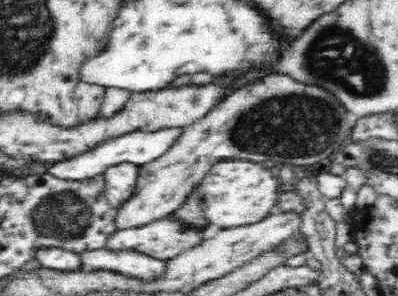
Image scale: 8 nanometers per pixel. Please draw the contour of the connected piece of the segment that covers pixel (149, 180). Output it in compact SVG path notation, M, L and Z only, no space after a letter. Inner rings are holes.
M270 74L264 76L260 83L242 86L240 89L236 89L228 94L227 97L222 99L222 101L220 101L214 109L209 111L208 115L206 115L203 119L200 119L190 127L184 128L180 137L174 141L164 155L161 155L158 159L154 159L154 161L151 161L150 163L139 166L140 171L138 181L133 194L114 211L113 225L116 226L116 230L142 227L169 216L177 207L180 207L180 204L185 200L185 197L192 191L194 186L199 184L200 179L208 173L208 170L212 167L212 165L218 163L219 161L240 158L242 160L260 163L260 161L262 161L262 155L268 155L268 157L272 157L272 160L276 161L278 166L285 164L294 166L312 165L314 163L320 163L320 161L322 161L322 159L326 159L326 157L332 157L333 153L340 149L343 145L344 139L351 136L352 117L348 113L347 109L344 109L342 104L333 95L328 95L326 91L320 91L320 89L321 87L316 87L315 85L302 85L302 83L294 81L294 79L288 77L287 75Z

